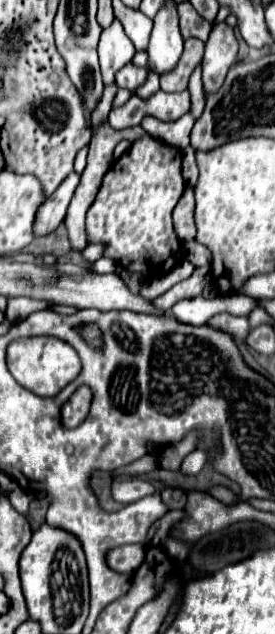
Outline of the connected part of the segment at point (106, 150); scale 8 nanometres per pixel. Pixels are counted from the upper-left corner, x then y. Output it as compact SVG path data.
M103 121L103 125L97 127L97 137L91 137L91 143L89 143L89 157L87 157L87 167L81 175L81 183L71 199L71 205L67 209L67 217L65 217L65 225L67 225L67 231L69 231L69 239L71 239L71 249L73 251L83 251L89 243L85 241L85 213L87 213L87 207L95 201L95 195L101 187L101 179L105 177L105 173L109 171L111 163L113 163L113 149L115 145L121 141L121 139L127 139L127 141L137 141L139 137L145 135L145 131L141 127L133 127L133 129L125 129L125 131L117 131L109 125L109 121Z

